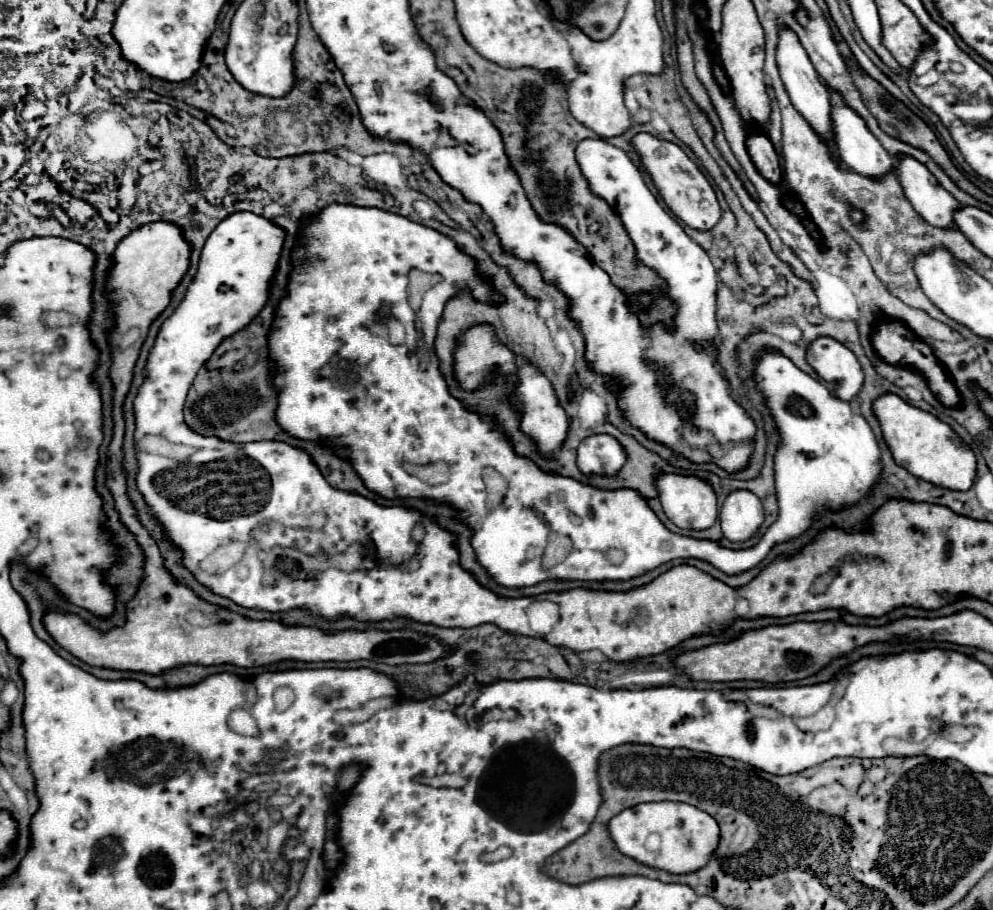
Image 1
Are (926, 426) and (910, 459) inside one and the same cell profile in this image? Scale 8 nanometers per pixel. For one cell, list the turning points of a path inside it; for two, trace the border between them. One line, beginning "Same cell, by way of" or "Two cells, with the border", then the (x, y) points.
Same cell, by way of (920, 440)

